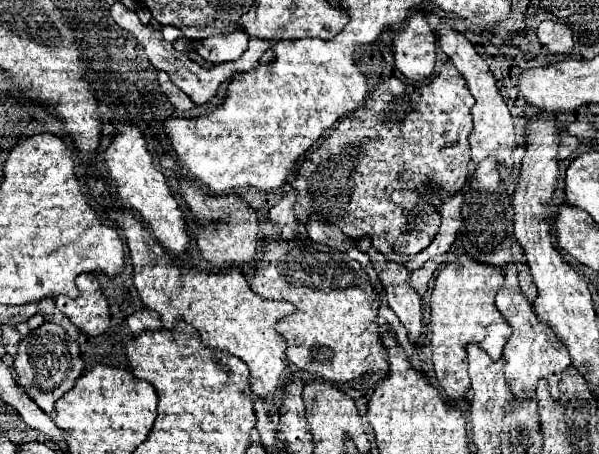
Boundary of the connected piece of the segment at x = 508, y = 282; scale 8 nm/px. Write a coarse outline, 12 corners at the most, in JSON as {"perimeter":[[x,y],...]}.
{"perimeter":[[506,267],[496,307],[512,327],[504,375],[514,397],[546,381],[558,401],[570,355],[542,329]]}

